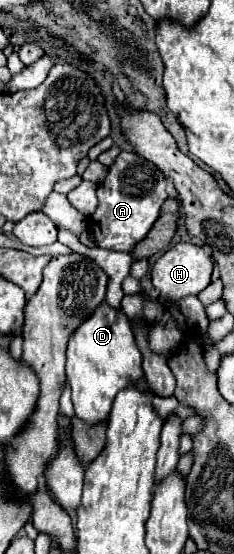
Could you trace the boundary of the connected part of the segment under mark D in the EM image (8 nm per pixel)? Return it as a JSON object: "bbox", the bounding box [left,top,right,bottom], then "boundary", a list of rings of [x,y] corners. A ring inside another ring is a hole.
{"bbox":[66,302,142,422],"boundary":[[[102,302],[70,336],[66,376],[72,388],[74,412],[86,422],[100,422],[108,418],[114,396],[130,384],[130,376],[142,378],[142,356],[130,328],[130,320],[122,308],[112,308]]]}

